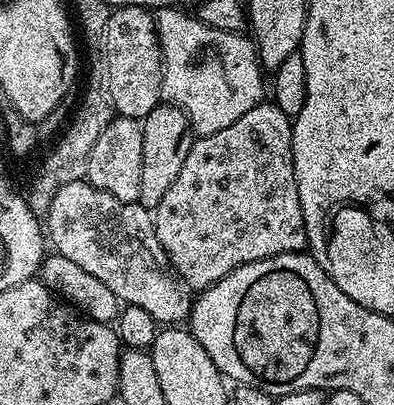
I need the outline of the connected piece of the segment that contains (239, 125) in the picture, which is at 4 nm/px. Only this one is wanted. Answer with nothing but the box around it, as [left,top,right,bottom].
[154,100,308,292]

